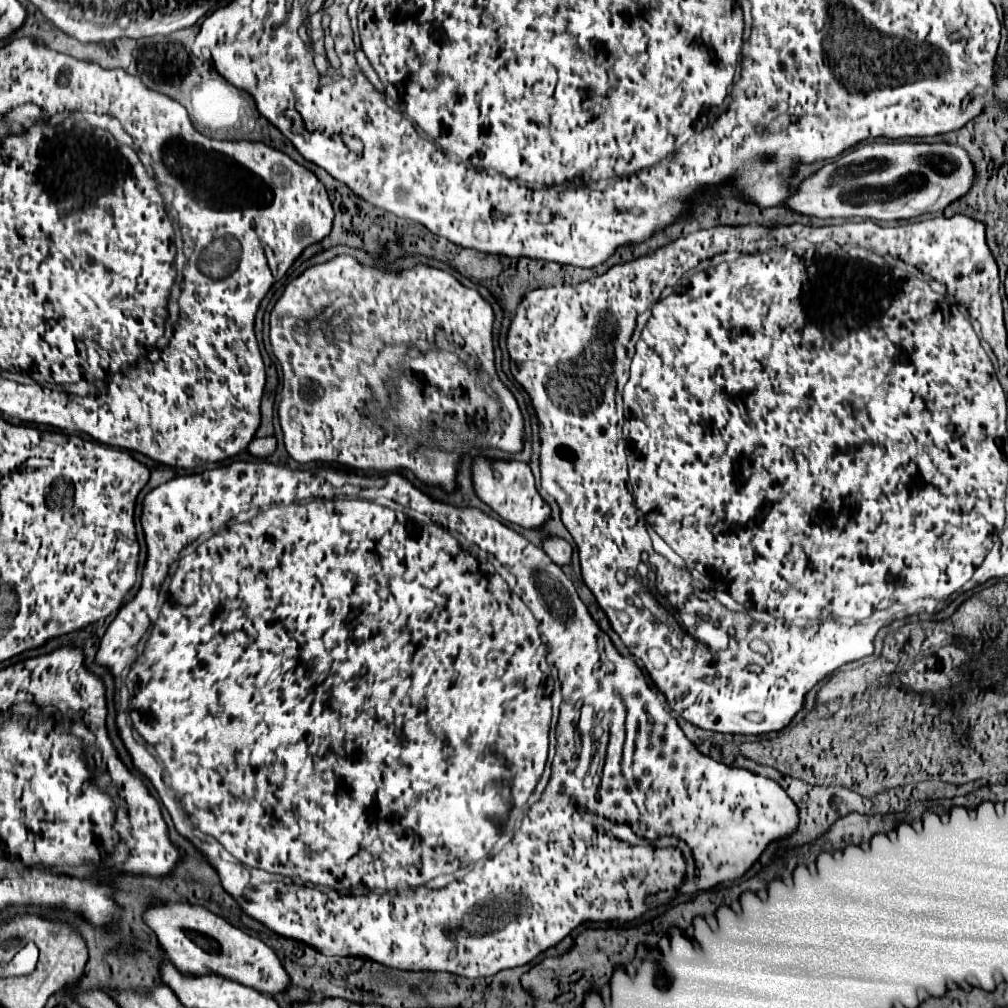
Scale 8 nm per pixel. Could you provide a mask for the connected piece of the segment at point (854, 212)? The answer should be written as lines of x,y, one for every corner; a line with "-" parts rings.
873,141
839,155
819,173
801,183
785,205
793,211
815,217
867,217
877,221
905,221
923,213
943,211
949,203
965,195
973,181
973,165
961,147
947,143
909,143
909,141

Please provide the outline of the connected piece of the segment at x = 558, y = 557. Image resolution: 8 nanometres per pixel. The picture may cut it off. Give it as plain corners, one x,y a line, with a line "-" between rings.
553,537
553,539
547,539
547,541
543,543
543,549
545,549
545,553
551,557
553,563
557,563
557,565
569,565
569,563
571,563
571,553
573,553
573,549
571,549
571,545
569,545
567,541

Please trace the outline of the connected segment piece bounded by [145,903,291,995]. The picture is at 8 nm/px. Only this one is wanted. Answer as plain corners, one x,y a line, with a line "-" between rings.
161,903
147,911
147,925
157,935
167,957
185,975
223,975
241,985
249,985
265,995
285,993
291,985
289,973
283,969
275,951
261,939
247,935
239,927
233,927
223,917
197,905

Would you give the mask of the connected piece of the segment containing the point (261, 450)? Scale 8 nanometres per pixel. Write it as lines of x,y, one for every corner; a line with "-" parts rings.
275,437
253,439
253,441
249,443
249,453
251,453
253,457
257,457
257,459
265,459
265,457
269,457
269,455
275,451
275,445
277,445

